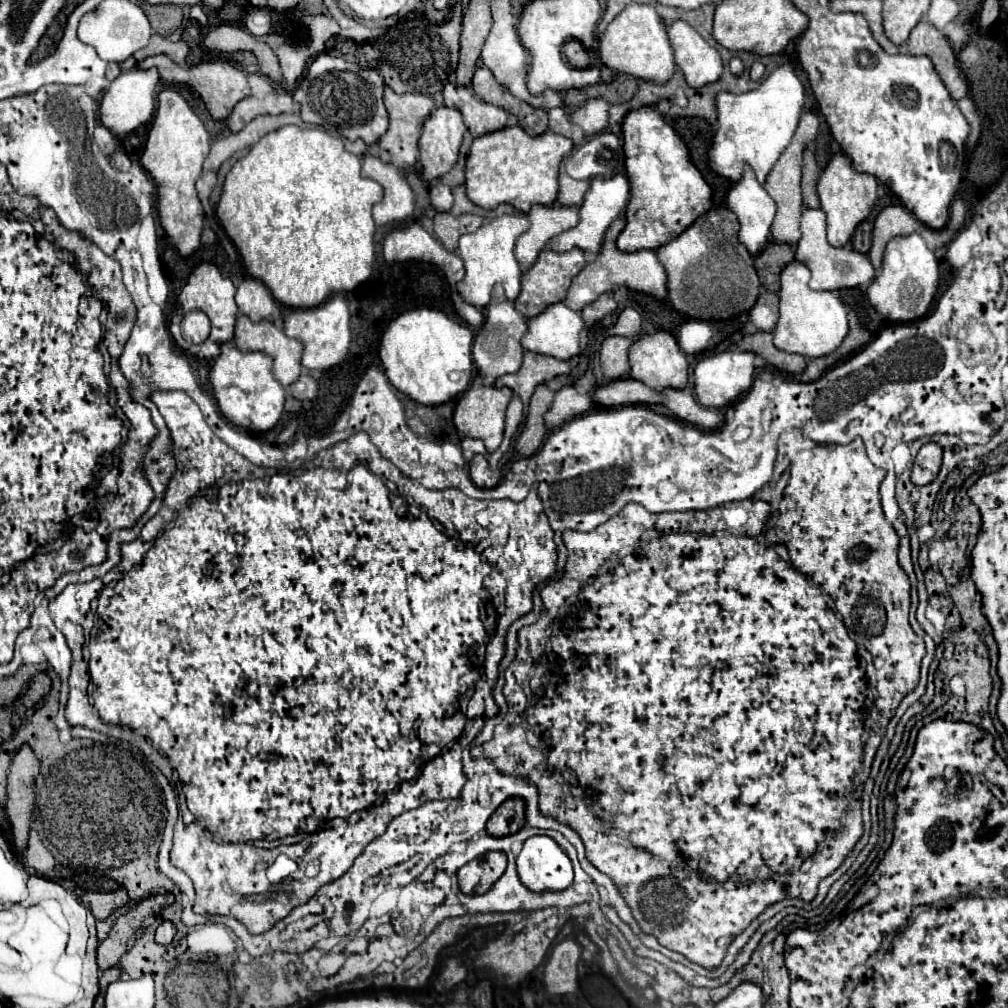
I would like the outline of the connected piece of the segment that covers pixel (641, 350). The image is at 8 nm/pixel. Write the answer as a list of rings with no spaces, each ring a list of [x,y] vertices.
[[[656,331],[652,335],[642,335],[636,339],[628,351],[630,359],[630,375],[654,391],[662,391],[664,387],[680,387],[684,389],[688,383],[688,361],[686,353],[678,347],[674,335],[668,331]]]

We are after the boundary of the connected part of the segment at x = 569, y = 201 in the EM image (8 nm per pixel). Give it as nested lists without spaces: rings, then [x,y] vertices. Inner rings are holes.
[[[564,165],[560,167],[560,191],[558,191],[558,203],[560,205],[580,205],[584,201],[584,191],[588,189],[588,181],[578,181],[572,179],[566,171]]]

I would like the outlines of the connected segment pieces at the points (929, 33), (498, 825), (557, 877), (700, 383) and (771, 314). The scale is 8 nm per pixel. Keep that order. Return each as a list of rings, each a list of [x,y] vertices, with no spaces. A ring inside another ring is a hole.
[[[920,21],[912,29],[906,45],[910,55],[926,55],[934,63],[936,73],[940,75],[954,101],[968,95],[968,85],[964,83],[956,67],[956,55],[948,39],[934,25],[930,25],[928,21]]]
[[[520,797],[506,799],[486,823],[486,831],[490,835],[512,835],[512,831],[520,831],[520,827],[524,827],[526,823],[524,811],[526,811],[524,799]]]
[[[548,835],[528,837],[516,865],[522,883],[532,891],[562,891],[574,877],[570,857]]]
[[[722,351],[710,357],[704,357],[694,367],[694,391],[698,401],[704,407],[720,409],[726,407],[736,397],[744,395],[754,381],[754,353],[750,351]]]
[[[764,293],[752,309],[750,323],[758,331],[772,331],[776,317],[778,317],[778,297],[774,293]]]

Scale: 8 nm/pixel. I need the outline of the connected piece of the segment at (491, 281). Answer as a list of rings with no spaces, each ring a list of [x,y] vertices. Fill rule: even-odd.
[[[512,213],[512,215],[502,215],[498,219],[492,219],[486,225],[482,225],[478,231],[464,233],[460,237],[458,255],[464,259],[466,275],[458,283],[458,291],[460,291],[460,295],[464,295],[464,299],[468,299],[468,303],[472,303],[474,307],[480,307],[480,309],[486,307],[490,301],[492,287],[496,283],[502,283],[502,287],[506,289],[506,297],[510,301],[514,301],[518,297],[522,271],[514,257],[514,243],[524,231],[528,231],[528,227],[530,227],[530,223],[528,223],[526,215]]]

